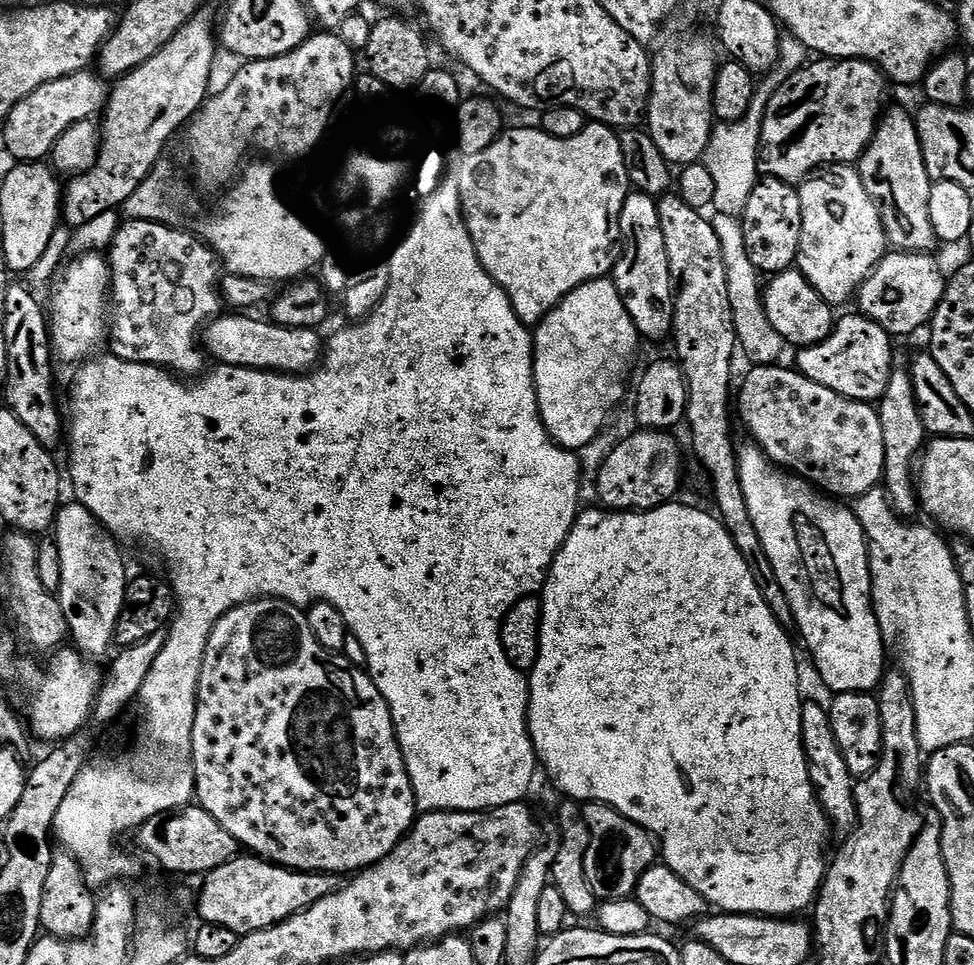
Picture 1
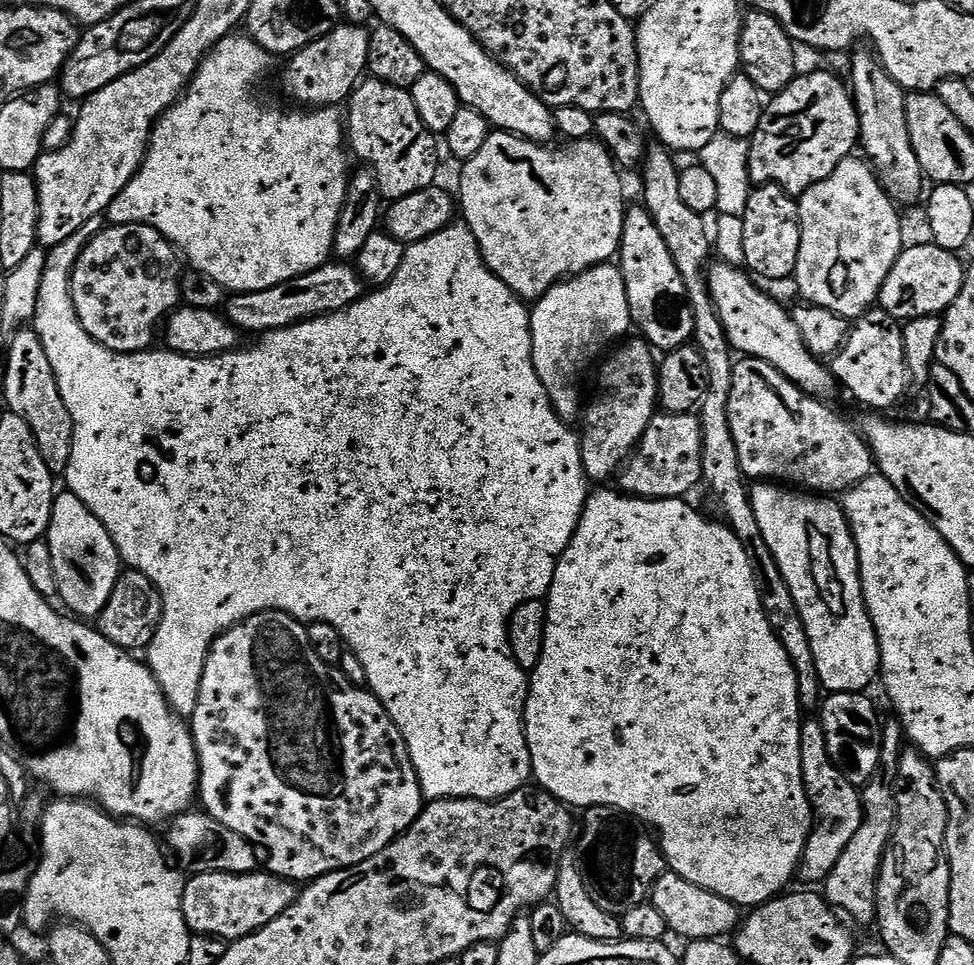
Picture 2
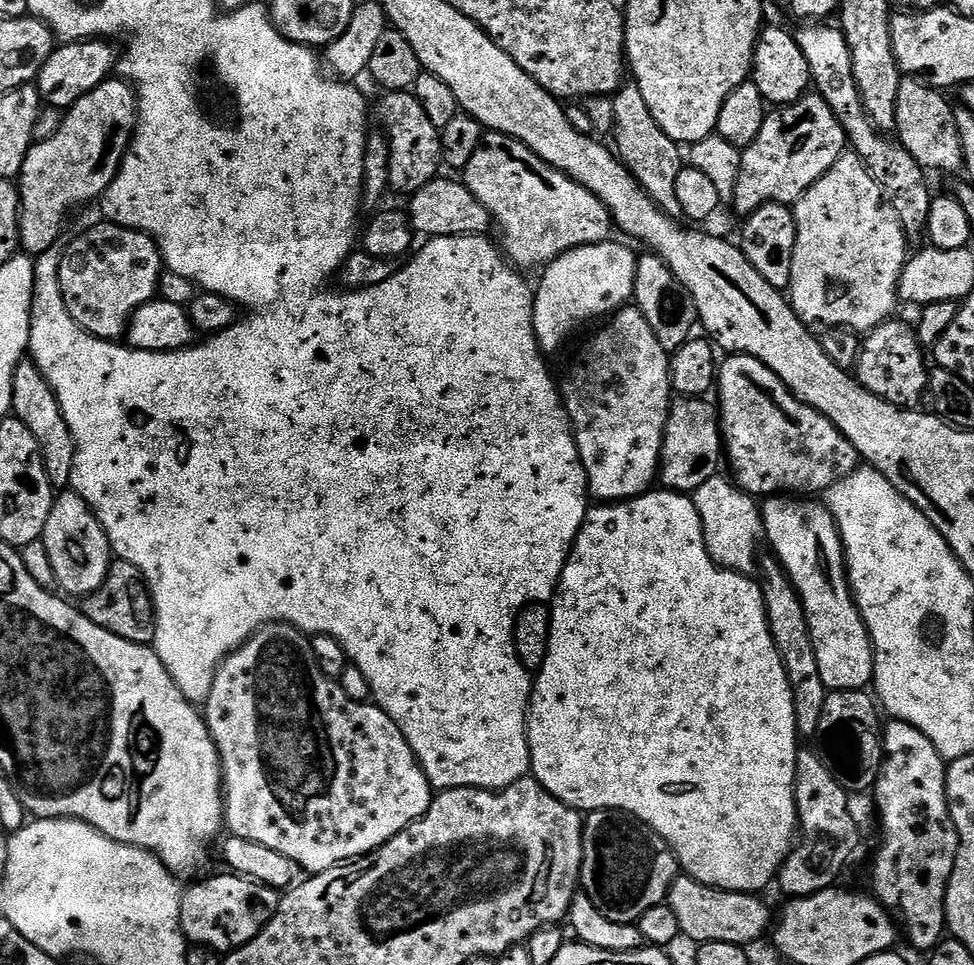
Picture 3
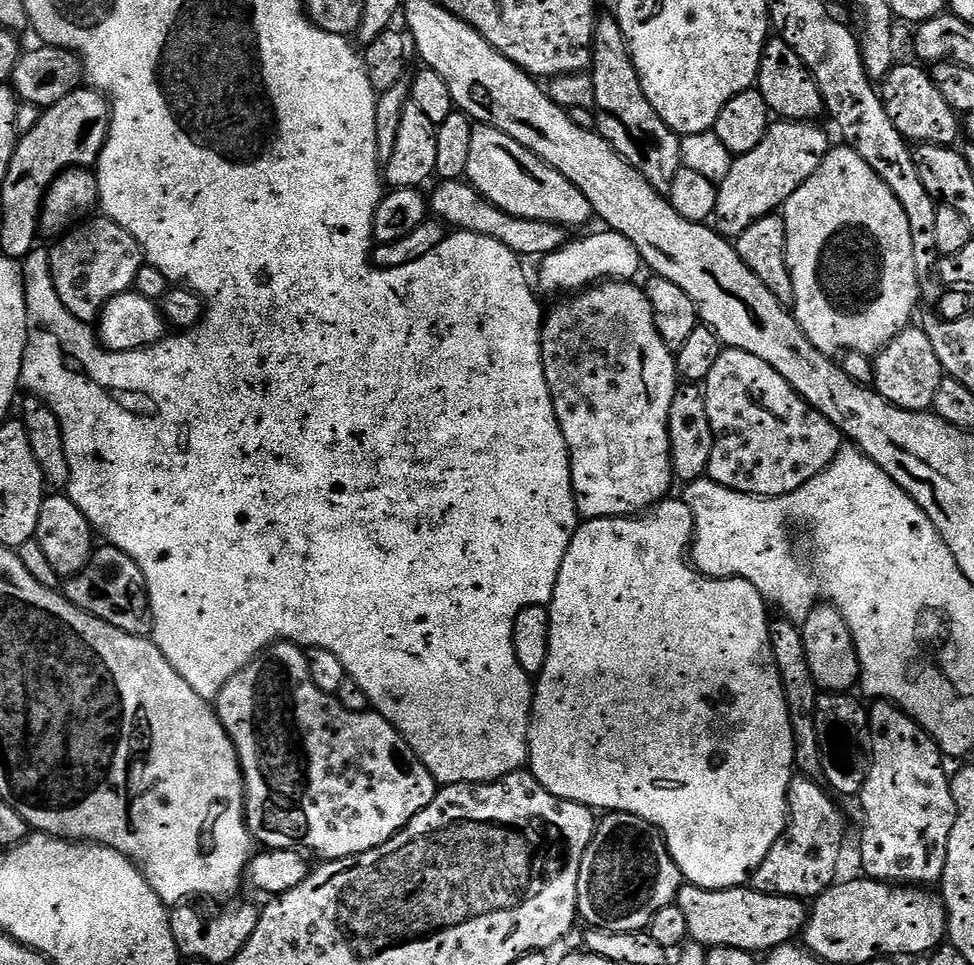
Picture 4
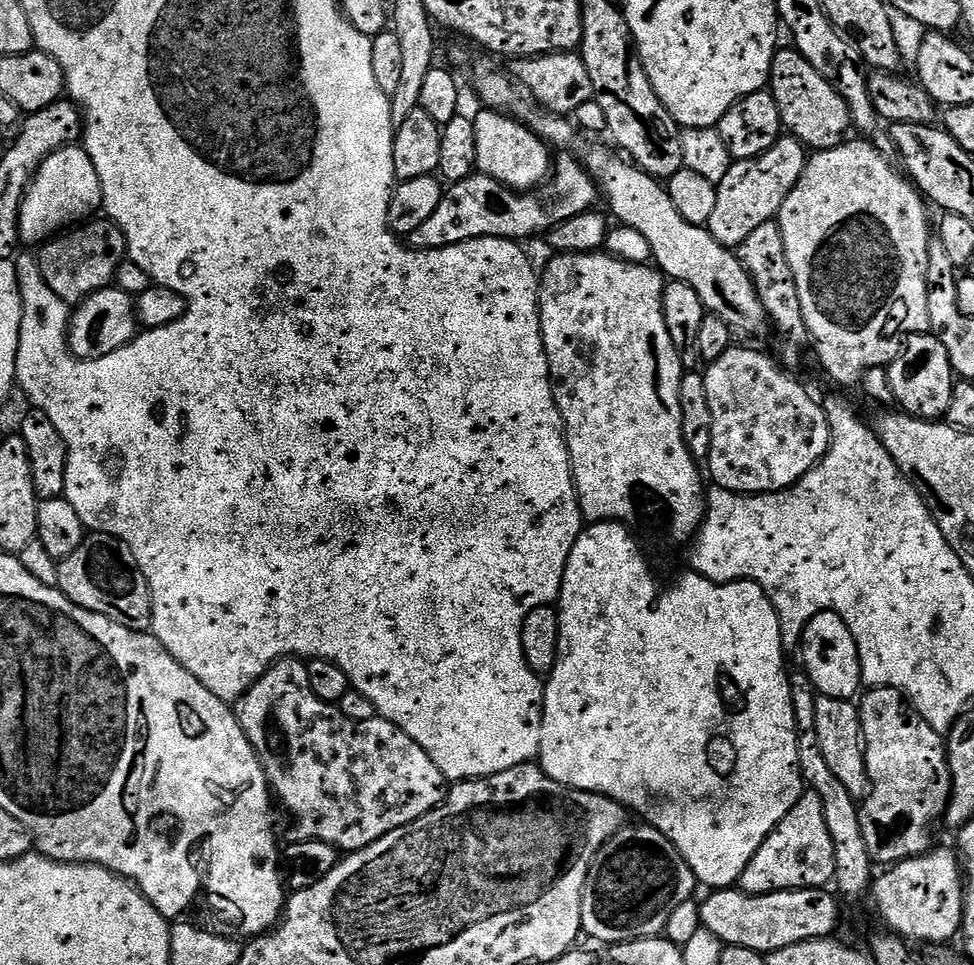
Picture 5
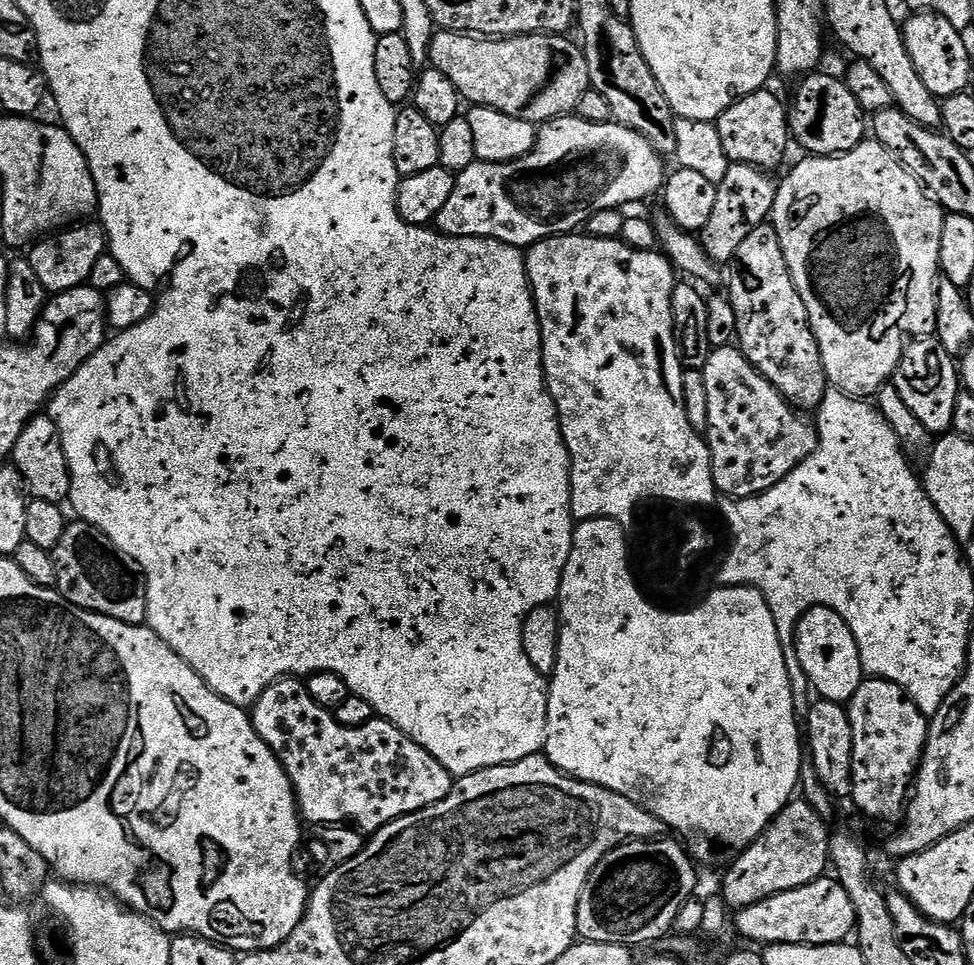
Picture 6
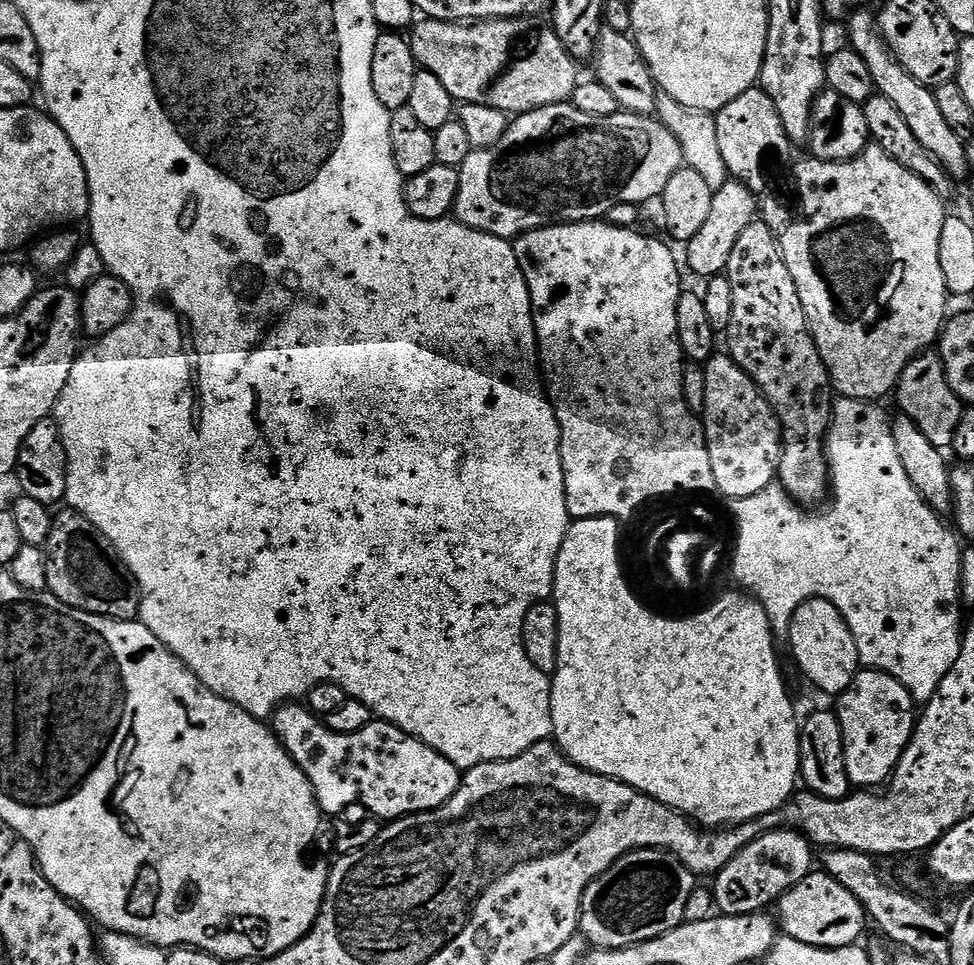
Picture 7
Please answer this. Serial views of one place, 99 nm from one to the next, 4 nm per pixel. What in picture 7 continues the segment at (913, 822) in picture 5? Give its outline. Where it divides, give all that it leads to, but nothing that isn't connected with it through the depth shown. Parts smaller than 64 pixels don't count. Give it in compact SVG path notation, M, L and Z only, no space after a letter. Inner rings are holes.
M864 668L857 672L854 682L845 692L841 692L834 700L834 711L840 729L842 730L842 742L844 743L844 761L846 762L846 774L848 783L856 790L876 790L887 785L892 778L892 772L898 766L902 758L904 748L912 740L912 734L916 731L918 719L918 704L911 694L890 674L875 672L873 668Z

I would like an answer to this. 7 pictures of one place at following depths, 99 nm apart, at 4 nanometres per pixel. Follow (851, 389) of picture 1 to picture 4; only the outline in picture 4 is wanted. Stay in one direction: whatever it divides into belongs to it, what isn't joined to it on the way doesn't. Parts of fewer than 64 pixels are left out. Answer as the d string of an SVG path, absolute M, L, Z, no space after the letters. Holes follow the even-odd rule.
M909 326L904 328L891 340L885 348L875 353L874 390L886 402L911 412L927 412L935 405L938 386L946 373L938 362L938 354L934 354L934 342L930 342L927 331L923 327Z

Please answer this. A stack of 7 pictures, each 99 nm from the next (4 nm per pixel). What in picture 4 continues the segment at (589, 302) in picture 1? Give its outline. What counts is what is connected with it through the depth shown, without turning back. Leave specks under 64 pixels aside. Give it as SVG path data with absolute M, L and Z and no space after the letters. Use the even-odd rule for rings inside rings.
M611 230L592 232L581 240L569 239L554 254L543 257L540 264L540 288L548 296L559 297L561 294L575 294L590 288L594 284L609 280L631 281L642 269L642 261L634 242L622 234Z

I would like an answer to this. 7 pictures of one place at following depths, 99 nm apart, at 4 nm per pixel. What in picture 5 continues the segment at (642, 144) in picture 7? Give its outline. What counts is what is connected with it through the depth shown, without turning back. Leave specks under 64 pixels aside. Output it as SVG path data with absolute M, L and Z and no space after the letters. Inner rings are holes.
M572 154L561 155L564 157L557 164L555 161L554 174L531 190L508 188L483 174L473 174L457 184L448 184L438 202L438 210L434 210L418 230L409 234L407 247L425 252L487 236L524 242L527 236L536 236L539 232L540 235L547 234L554 226L589 211L595 205L592 203L596 196L598 200L598 185L579 159L568 155Z

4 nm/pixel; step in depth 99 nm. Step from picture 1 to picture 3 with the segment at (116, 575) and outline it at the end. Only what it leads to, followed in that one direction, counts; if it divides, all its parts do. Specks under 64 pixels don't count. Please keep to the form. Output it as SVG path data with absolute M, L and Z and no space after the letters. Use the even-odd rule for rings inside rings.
M64 490L53 499L42 539L46 554L50 554L50 566L54 566L54 578L61 593L83 598L102 586L108 568L114 562L114 553L98 518L78 493Z

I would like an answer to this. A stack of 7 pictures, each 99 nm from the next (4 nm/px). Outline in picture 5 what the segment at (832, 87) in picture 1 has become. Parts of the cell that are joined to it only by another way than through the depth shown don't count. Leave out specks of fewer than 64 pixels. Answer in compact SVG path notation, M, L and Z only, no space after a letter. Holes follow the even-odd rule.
M784 134L758 158L735 161L726 178L716 185L718 199L706 225L708 232L723 248L739 249L740 244L746 242L746 237L762 226L762 222L779 217L782 202L786 202L790 190L794 190L798 178L802 178L808 157L809 153L800 141Z

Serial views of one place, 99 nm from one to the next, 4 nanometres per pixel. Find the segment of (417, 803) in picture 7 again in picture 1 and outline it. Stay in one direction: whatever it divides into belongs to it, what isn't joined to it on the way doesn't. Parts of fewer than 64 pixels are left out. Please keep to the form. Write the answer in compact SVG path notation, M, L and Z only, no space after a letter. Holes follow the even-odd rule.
M265 598L263 600L251 600L249 604L239 604L237 608L227 612L214 626L202 658L202 670L200 671L200 681L196 691L196 713L194 714L194 730L192 731L192 770L196 774L195 799L198 801L199 806L205 808L210 815L213 815L217 822L224 826L249 853L265 860L271 860L272 863L279 864L281 868L290 868L294 872L323 872L325 874L348 872L347 874L355 874L365 868L372 867L382 858L389 856L400 845L401 840L408 835L408 831L412 829L413 824L418 819L416 795L414 794L414 786L410 782L410 774L400 749L400 743L396 737L396 727L392 721L392 715L386 706L386 698L382 698L378 686L372 681L372 677L368 675L364 668L356 668L342 654L322 650L322 646L318 646L318 642L314 642L314 634L310 634L310 626L306 622L304 614L305 609L303 607L288 604L284 600Z

